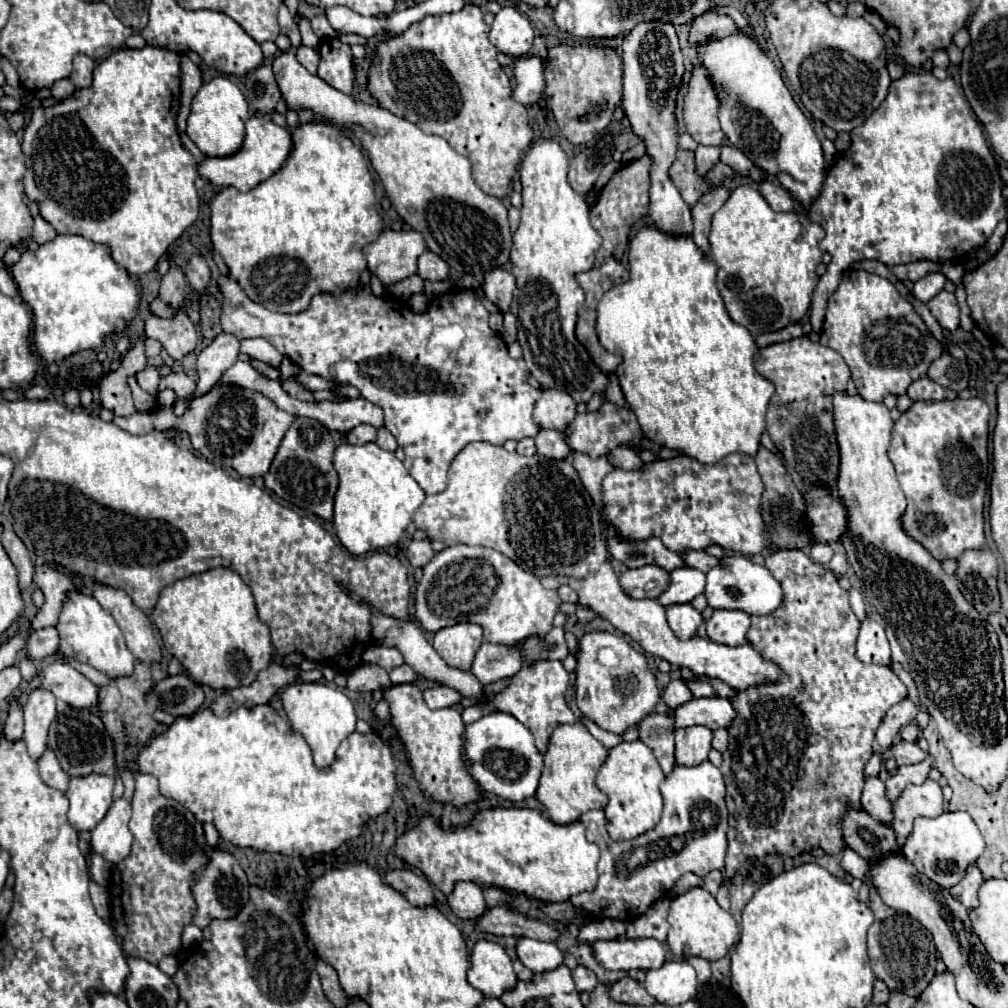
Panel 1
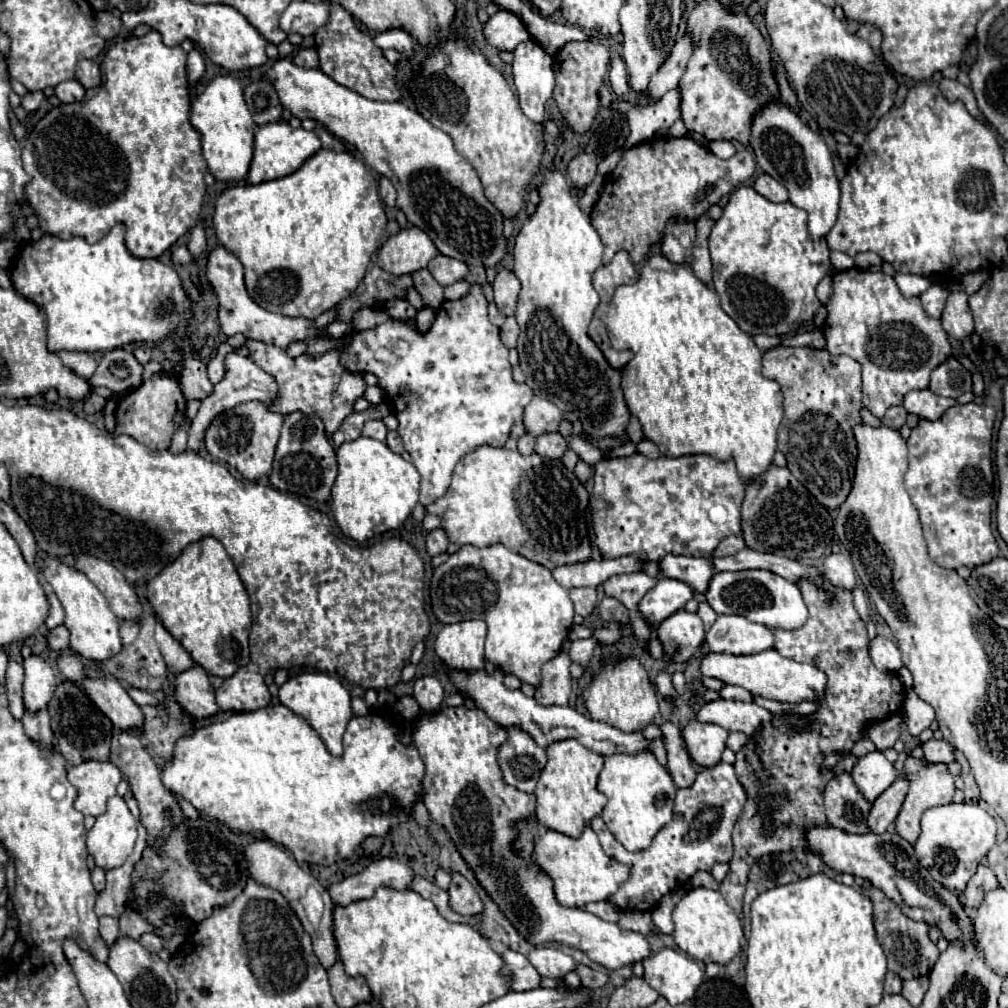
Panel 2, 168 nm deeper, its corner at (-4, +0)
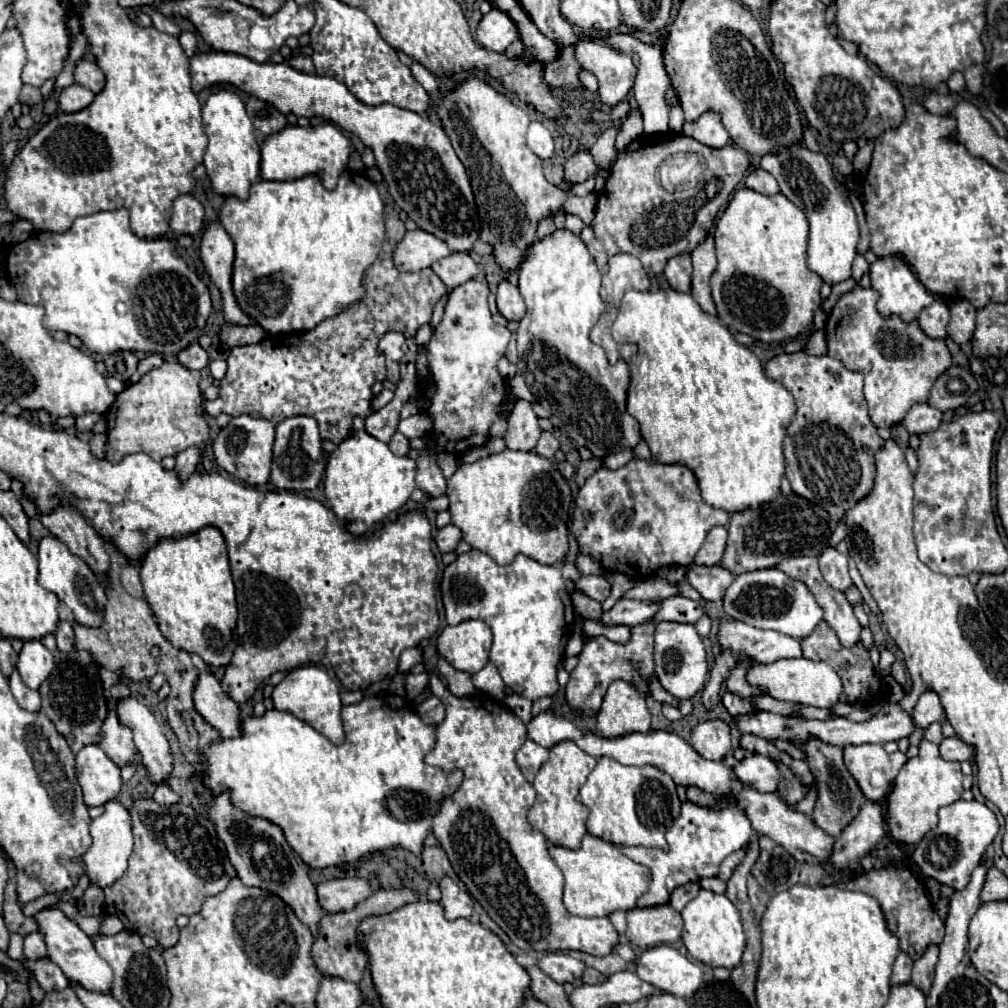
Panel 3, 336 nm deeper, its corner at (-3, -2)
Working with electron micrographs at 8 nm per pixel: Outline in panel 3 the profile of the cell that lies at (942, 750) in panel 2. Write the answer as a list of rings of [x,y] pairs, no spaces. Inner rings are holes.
[[[947,737],[939,745],[939,753],[941,753],[941,757],[945,761],[959,761],[959,763],[963,763],[963,761],[969,761],[973,757],[973,747],[963,743],[957,737]]]

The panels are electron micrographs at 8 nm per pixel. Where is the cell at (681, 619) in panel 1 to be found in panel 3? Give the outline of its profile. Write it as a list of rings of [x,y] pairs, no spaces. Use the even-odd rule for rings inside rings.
[[[657,623],[655,629],[655,673],[661,685],[677,699],[691,699],[705,685],[707,659],[705,645],[691,623]]]

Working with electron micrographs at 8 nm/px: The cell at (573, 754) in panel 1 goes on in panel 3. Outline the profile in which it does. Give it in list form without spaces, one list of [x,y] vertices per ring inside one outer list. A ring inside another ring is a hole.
[[[561,741],[551,747],[547,763],[539,769],[533,781],[533,787],[537,789],[537,801],[529,809],[529,823],[539,829],[553,845],[567,849],[577,849],[581,845],[581,839],[587,833],[589,809],[577,799],[577,795],[595,765],[597,759],[583,753],[573,741]]]

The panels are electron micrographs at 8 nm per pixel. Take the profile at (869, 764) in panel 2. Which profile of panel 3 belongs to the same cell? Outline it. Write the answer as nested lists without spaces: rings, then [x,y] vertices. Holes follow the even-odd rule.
[[[847,745],[843,749],[845,765],[859,783],[863,795],[871,801],[883,801],[891,791],[893,779],[907,761],[905,753],[885,753],[881,745]]]

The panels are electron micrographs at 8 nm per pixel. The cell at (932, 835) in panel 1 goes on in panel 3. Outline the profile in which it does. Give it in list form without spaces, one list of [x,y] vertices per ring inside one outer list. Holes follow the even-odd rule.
[[[955,801],[939,809],[939,823],[929,831],[913,851],[913,861],[919,865],[921,873],[937,879],[939,883],[961,891],[967,887],[973,869],[981,863],[985,849],[993,843],[999,831],[999,821],[995,813],[979,801]]]

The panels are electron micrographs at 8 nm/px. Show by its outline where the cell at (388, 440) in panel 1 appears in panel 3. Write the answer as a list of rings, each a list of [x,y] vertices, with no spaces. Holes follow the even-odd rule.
[[[395,433],[391,443],[389,443],[389,449],[395,453],[395,455],[407,455],[409,453],[409,443],[407,443],[407,437],[401,435],[401,433]]]

